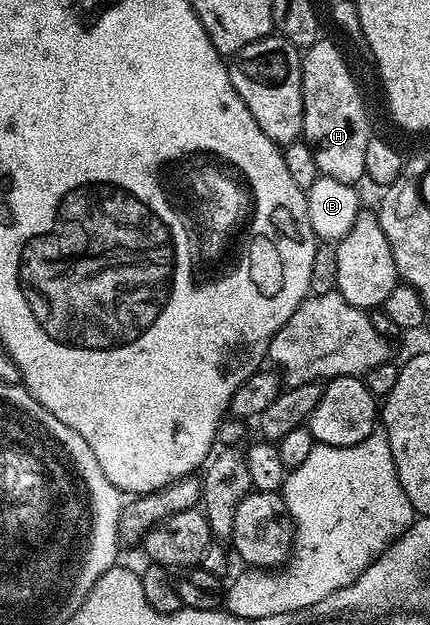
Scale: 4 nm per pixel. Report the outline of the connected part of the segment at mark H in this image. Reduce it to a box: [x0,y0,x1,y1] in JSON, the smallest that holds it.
[302,40,370,184]

